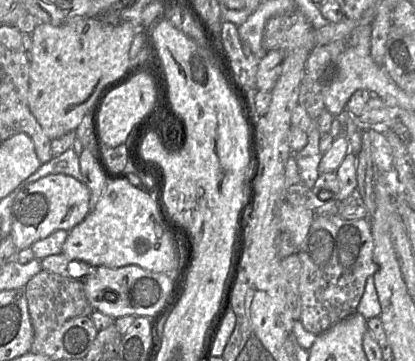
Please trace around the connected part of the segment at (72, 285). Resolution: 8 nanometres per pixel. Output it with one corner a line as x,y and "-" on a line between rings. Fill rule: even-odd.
41,270
24,287
29,314
38,339
46,339
65,322
76,317
91,316
93,307
86,298
82,280

